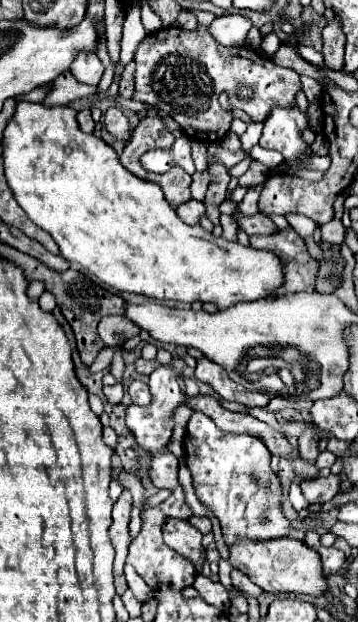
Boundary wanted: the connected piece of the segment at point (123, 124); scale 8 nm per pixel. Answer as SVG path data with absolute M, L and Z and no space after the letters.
M109 107L107 111L105 111L105 115L103 115L103 119L105 119L105 127L107 127L107 131L115 137L115 139L121 139L121 141L129 141L129 121L127 121L127 117L123 115L123 111L119 109L119 107Z

